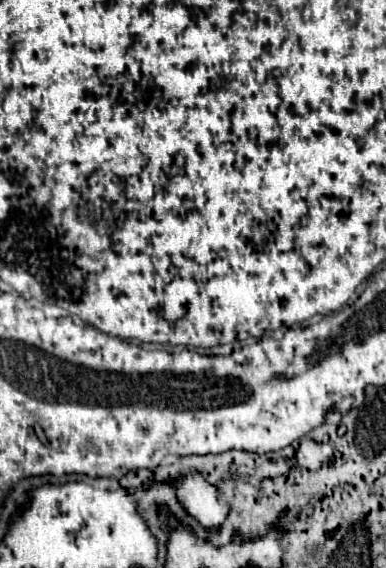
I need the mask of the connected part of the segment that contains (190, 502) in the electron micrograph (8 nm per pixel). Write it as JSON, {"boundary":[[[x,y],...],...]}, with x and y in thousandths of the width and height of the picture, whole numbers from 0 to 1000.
{"boundary":[[[495,829],[459,857],[459,875],[474,893],[531,928],[557,931],[588,910],[588,893],[567,889],[562,861],[541,854],[516,833]]]}

